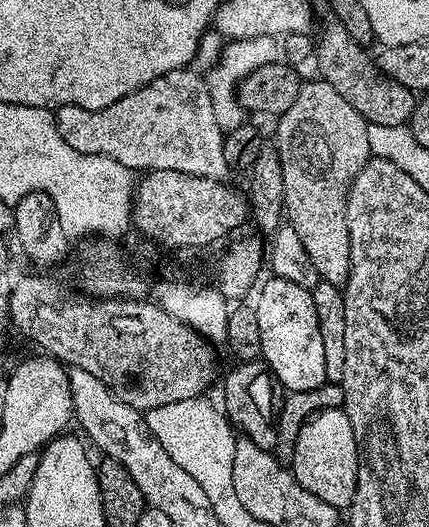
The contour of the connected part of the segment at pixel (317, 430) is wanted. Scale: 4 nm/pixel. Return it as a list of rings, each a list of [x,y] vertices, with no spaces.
[[[323,409],[303,424],[289,468],[297,483],[301,483],[305,491],[317,495],[317,499],[325,499],[325,503],[337,511],[350,506],[359,478],[359,444],[355,441],[346,409]]]

